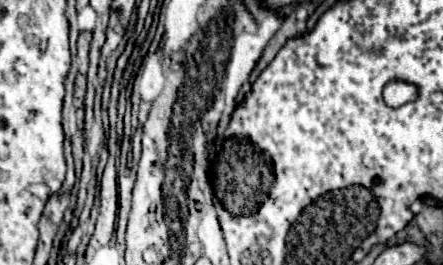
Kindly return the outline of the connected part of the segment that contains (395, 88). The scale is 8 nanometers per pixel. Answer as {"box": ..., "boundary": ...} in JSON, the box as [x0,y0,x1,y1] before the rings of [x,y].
{"box":[384,80,416,108],"boundary":[[[394,80],[394,82],[388,82],[384,88],[384,102],[392,108],[398,108],[398,106],[402,106],[414,98],[416,98],[416,86],[414,84]]]}

